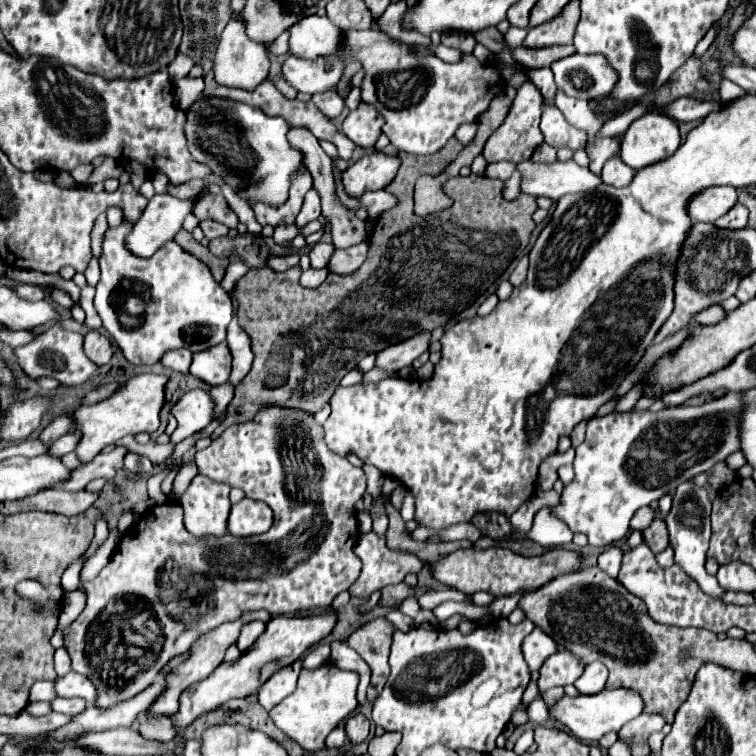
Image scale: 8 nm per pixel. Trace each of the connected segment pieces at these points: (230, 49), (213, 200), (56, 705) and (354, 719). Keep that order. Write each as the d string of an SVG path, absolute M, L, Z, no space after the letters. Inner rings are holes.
M232 18L228 22L228 26L224 28L220 42L216 46L216 54L214 54L214 62L212 62L212 72L214 72L214 80L218 86L226 86L226 88L256 88L262 80L266 80L270 70L270 60L268 60L268 52L266 48L262 48L262 44L254 44L254 40L250 40L244 32L244 24L236 18Z
M206 194L198 200L196 208L194 208L194 216L202 222L202 220L216 220L228 228L236 228L238 226L238 216L234 214L234 210L228 206L225 198L221 195Z
M54 698L50 702L50 708L54 712L76 716L76 714L80 714L84 710L84 700L82 698Z
M360 712L358 714L352 714L346 720L346 734L348 734L350 742L354 742L354 744L364 742L366 736L368 736L368 730L370 730L370 722Z

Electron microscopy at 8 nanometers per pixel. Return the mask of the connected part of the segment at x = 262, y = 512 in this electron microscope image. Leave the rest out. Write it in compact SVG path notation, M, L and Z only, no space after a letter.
M244 498L236 506L232 506L232 510L230 510L228 532L238 538L264 534L270 530L272 520L274 520L274 514L268 504Z

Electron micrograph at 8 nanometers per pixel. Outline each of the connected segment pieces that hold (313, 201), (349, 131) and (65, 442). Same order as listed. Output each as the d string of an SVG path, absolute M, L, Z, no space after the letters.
M308 192L306 198L304 198L304 206L300 210L300 214L296 216L296 228L304 228L308 222L312 220L318 220L320 218L320 200L318 200L318 194L316 192Z
M360 102L360 106L356 110L352 110L348 114L348 118L342 124L342 132L358 146L362 148L372 148L378 140L378 136L382 134L382 126L384 120L380 116L380 112L366 102Z
M76 429L70 434L65 434L64 436L61 436L52 445L48 453L58 456L64 456L70 452L73 452L79 439L81 438L81 435L81 431Z

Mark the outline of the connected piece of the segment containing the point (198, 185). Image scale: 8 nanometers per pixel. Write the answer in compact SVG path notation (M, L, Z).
M192 180L190 184L182 184L182 186L178 186L178 188L172 188L172 184L168 186L170 194L172 194L172 196L178 196L178 198L192 198L192 196L196 196L202 188L204 188L202 180Z

